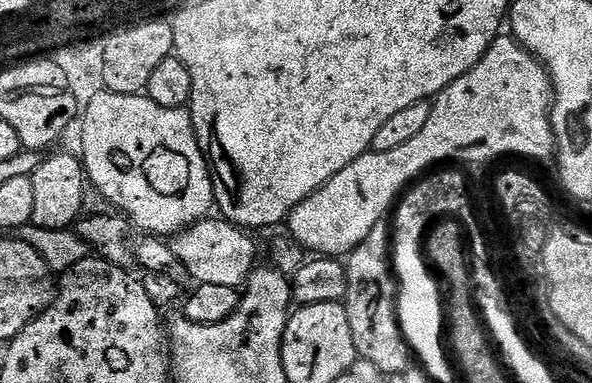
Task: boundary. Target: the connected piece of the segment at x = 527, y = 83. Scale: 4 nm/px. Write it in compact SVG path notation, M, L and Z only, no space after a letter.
M501 35L492 42L491 47L486 51L486 55L482 55L482 59L473 69L466 71L466 75L454 79L454 83L450 83L450 87L442 90L432 101L430 120L427 121L426 127L422 127L422 131L415 139L410 139L410 143L405 143L403 147L397 147L395 151L382 151L381 153L366 152L358 159L354 159L354 163L350 163L350 167L342 167L342 171L338 171L338 175L334 175L334 179L330 179L322 188L314 191L314 195L302 199L302 203L298 203L298 207L294 207L294 211L290 211L286 222L286 230L288 229L287 236L291 240L297 241L309 254L340 259L351 253L353 249L358 248L362 243L362 239L366 239L366 235L370 235L370 231L374 231L374 227L385 220L384 216L387 213L389 216L390 210L397 204L401 194L429 167L439 166L436 165L439 161L488 161L491 157L504 157L507 153L517 153L520 157L551 158L555 154L555 151L556 136L552 130L552 81L548 78L548 72L546 72L544 64L536 56L530 51L526 51L522 45L517 43L515 37Z

